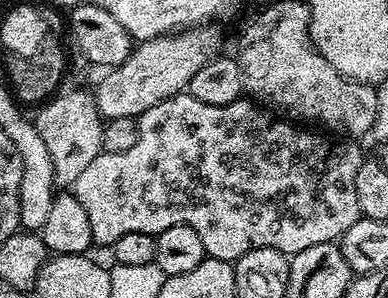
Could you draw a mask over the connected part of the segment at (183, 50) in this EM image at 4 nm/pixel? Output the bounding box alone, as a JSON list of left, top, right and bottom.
[94,22,224,121]

